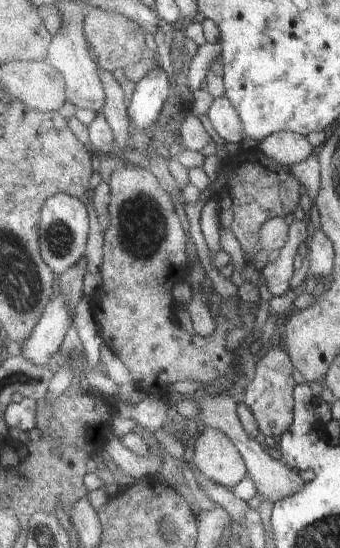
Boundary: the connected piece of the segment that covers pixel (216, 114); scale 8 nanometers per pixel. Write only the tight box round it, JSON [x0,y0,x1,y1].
[207,96,245,144]

